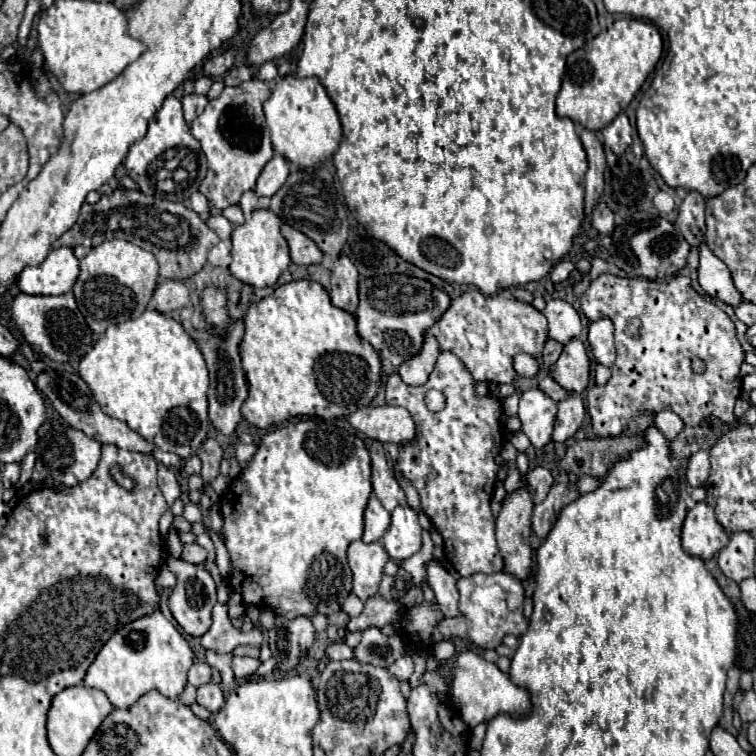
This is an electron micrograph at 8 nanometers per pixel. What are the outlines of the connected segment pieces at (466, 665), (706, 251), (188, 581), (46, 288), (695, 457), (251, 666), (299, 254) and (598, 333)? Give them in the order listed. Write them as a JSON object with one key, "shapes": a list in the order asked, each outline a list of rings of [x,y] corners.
{"shapes":[[[[464,652],[458,656],[454,666],[454,680],[452,680],[452,700],[458,708],[462,720],[468,728],[474,728],[480,722],[488,722],[498,714],[512,714],[522,716],[530,712],[530,696],[524,688],[510,682],[508,674],[500,672],[500,668],[492,662],[486,662],[482,656],[474,652]]],[[[706,242],[700,244],[700,266],[698,266],[698,282],[704,292],[712,298],[718,298],[726,304],[738,304],[740,292],[736,290],[728,266],[712,254]]],[[[168,554],[164,560],[164,566],[176,576],[176,586],[172,588],[168,596],[168,606],[180,628],[190,634],[190,636],[202,636],[210,624],[212,624],[212,606],[216,604],[216,584],[212,576],[206,572],[204,566],[200,564],[188,564],[180,558],[174,558]]],[[[72,248],[50,250],[40,266],[26,266],[18,276],[18,288],[30,296],[56,296],[72,290],[80,262]]],[[[698,450],[688,460],[688,466],[686,466],[686,482],[690,486],[702,486],[706,482],[708,474],[710,474],[708,450]]],[[[238,656],[232,658],[232,668],[236,678],[248,678],[258,666],[260,666],[258,658],[238,658]]],[[[282,224],[282,236],[286,238],[288,246],[290,246],[290,258],[294,264],[320,264],[322,262],[322,252],[318,250],[318,246],[304,234],[300,234],[298,230],[294,230],[288,224]]],[[[600,318],[598,322],[590,324],[590,332],[588,332],[588,342],[594,354],[594,360],[598,364],[604,366],[612,366],[612,362],[616,360],[616,350],[614,350],[614,326],[608,318]]]]}

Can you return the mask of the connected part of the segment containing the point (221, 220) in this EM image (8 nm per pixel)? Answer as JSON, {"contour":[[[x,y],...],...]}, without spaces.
{"contour":[[[218,214],[218,216],[212,216],[212,218],[210,218],[210,228],[212,228],[222,240],[226,240],[226,238],[230,238],[234,226],[232,226],[222,214]]]}

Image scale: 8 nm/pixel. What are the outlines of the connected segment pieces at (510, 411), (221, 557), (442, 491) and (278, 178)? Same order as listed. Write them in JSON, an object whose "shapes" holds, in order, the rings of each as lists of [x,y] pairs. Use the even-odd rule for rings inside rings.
{"shapes":[[[[516,391],[514,394],[503,400],[502,404],[503,404],[504,412],[508,417],[517,415],[519,398],[521,394],[522,394],[521,392]]],[[[208,528],[206,532],[208,532],[208,536],[212,538],[212,542],[214,542],[214,546],[216,546],[216,566],[218,566],[218,572],[226,578],[226,576],[230,574],[230,568],[232,568],[232,564],[230,564],[230,556],[228,556],[228,550],[226,550],[224,542],[220,540],[220,536],[218,536],[212,528]]],[[[440,352],[434,372],[422,386],[408,386],[394,372],[386,384],[386,404],[404,406],[422,436],[414,444],[406,444],[398,454],[396,472],[408,476],[420,494],[424,514],[432,520],[444,538],[446,558],[462,576],[488,572],[486,566],[502,566],[502,556],[496,546],[496,520],[490,512],[490,500],[496,484],[498,464],[494,462],[500,450],[502,422],[500,398],[478,396],[474,390],[476,380],[452,352]],[[430,388],[444,392],[446,406],[440,412],[430,412],[424,396]]],[[[274,154],[257,179],[256,195],[268,198],[274,196],[280,190],[280,186],[286,182],[288,172],[290,172],[290,164],[280,154]]]]}

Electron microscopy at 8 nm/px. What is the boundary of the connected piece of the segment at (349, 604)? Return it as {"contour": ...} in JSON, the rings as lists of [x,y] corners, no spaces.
{"contour":[[[350,594],[344,604],[342,604],[342,610],[348,614],[348,616],[358,616],[364,608],[364,602],[360,598],[356,598],[356,594]]]}

